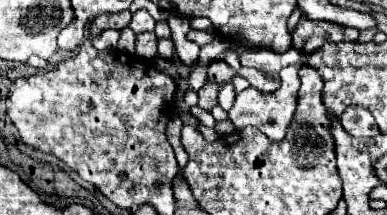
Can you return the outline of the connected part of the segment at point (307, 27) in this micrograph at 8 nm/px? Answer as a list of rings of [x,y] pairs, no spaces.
[[[307,16],[299,18],[299,24],[293,30],[293,46],[305,52],[315,52],[327,42],[335,42],[335,44],[355,42],[357,38],[359,38],[357,28],[345,28],[323,20],[311,20]]]

